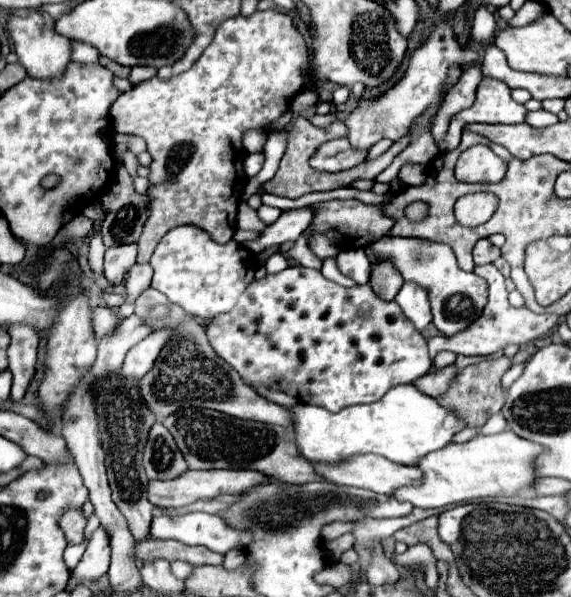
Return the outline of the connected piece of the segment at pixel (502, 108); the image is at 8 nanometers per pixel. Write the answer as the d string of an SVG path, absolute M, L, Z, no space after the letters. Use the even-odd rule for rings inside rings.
M483 79L477 99L471 109L457 113L451 119L449 133L445 135L441 151L455 149L460 143L463 125L469 123L523 123L527 109L511 99L511 89L497 79Z

